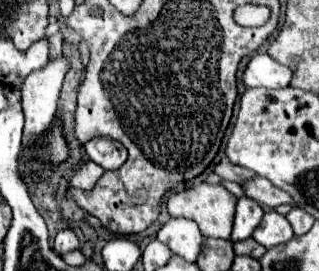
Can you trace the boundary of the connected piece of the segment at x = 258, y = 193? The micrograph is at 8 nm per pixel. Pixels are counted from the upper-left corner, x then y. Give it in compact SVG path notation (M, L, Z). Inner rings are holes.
M254 177L254 179L250 179L250 183L244 185L244 193L246 193L250 199L258 201L260 205L268 205L268 207L272 207L272 209L278 207L278 205L282 205L282 203L288 203L288 205L296 207L294 199L292 199L286 191L274 187L274 185L272 185L268 179L264 179L264 177Z

